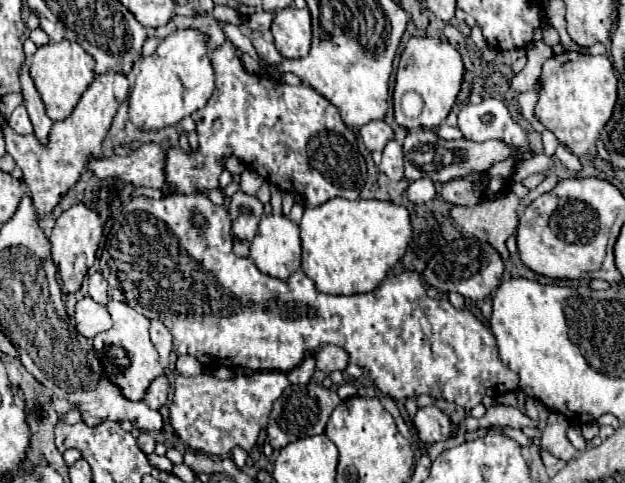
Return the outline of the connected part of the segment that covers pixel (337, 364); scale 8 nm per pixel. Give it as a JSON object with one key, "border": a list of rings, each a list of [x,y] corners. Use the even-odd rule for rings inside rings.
{"border":[[[333,344],[319,348],[315,358],[317,358],[317,368],[325,374],[331,374],[335,370],[343,372],[347,368],[347,352],[343,352],[343,348]]]}

